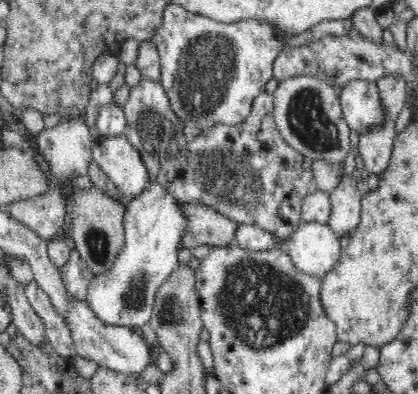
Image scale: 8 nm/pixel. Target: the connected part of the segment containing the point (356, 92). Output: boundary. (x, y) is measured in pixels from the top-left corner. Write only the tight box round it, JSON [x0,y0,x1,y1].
[339,79,389,136]

